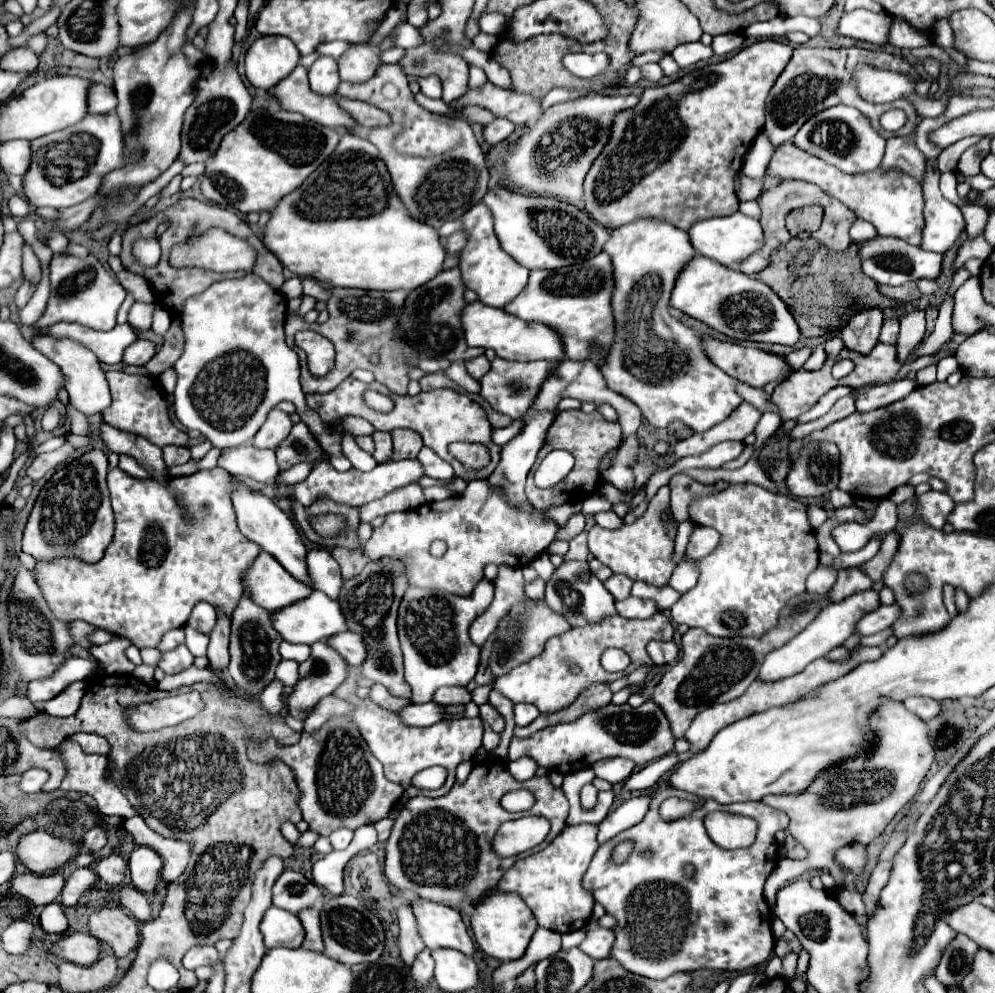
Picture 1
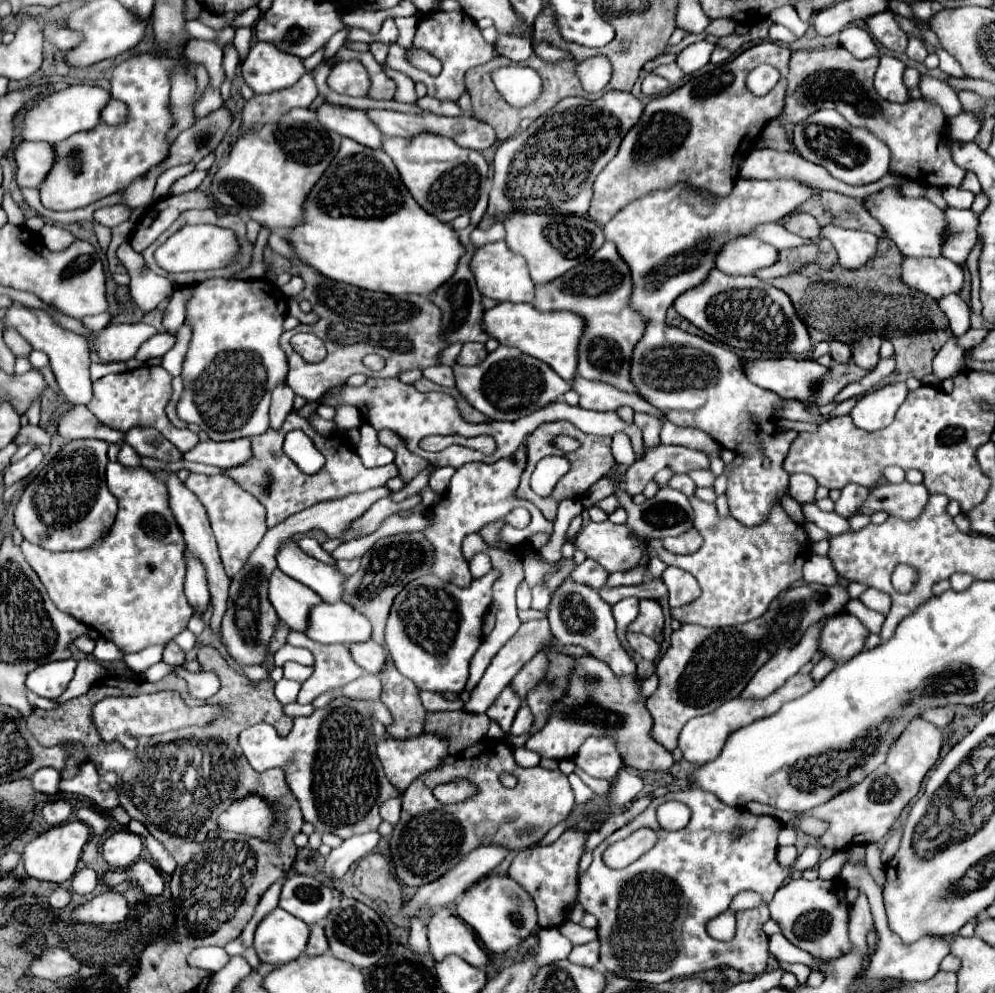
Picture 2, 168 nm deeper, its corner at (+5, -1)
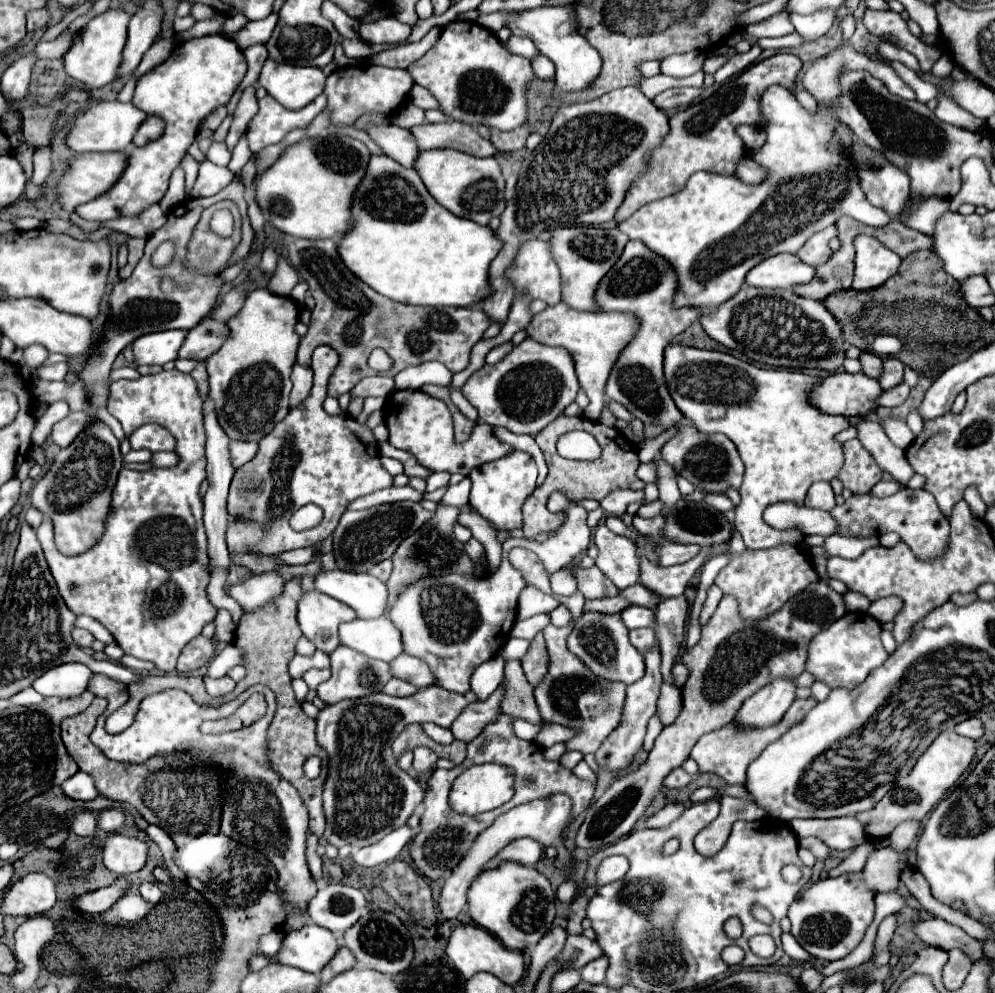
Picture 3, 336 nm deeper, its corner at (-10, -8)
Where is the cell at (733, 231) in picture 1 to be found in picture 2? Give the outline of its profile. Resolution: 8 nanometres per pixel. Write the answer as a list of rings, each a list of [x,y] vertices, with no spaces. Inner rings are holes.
[[[737,237],[717,255],[717,269],[727,275],[753,275],[757,269],[777,263],[779,251],[757,237]]]

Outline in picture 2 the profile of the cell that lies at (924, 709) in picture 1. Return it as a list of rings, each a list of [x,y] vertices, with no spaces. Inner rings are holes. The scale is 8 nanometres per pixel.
[[[947,705],[945,709],[929,709],[929,713],[923,713],[921,717],[923,717],[925,721],[933,723],[933,725],[939,727],[939,729],[945,729],[945,727],[953,721],[953,717],[955,717],[955,707]]]

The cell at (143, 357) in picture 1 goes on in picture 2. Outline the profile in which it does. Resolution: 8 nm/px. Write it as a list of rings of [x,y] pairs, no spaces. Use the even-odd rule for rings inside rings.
[[[157,333],[149,341],[145,341],[145,345],[141,345],[135,359],[147,363],[153,357],[163,357],[175,345],[175,341],[177,341],[177,337],[173,333]]]

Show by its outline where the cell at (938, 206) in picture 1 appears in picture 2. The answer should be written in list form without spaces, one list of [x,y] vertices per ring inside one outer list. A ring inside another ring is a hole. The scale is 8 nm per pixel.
[[[945,209],[949,217],[949,241],[945,243],[943,257],[951,259],[957,265],[967,265],[967,257],[977,243],[977,215],[971,209]]]

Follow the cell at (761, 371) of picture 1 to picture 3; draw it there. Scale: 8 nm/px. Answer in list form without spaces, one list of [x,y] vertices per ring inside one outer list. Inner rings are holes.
[[[834,372],[822,378],[810,392],[810,404],[824,414],[864,416],[874,408],[874,398],[882,394],[878,380],[858,374]]]

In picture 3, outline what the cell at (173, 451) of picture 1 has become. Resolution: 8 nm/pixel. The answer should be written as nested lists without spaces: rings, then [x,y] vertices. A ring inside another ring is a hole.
[[[148,424],[148,426],[138,428],[128,440],[130,440],[132,448],[146,448],[150,452],[160,452],[160,450],[172,452],[176,446],[174,436],[166,428],[156,426],[156,424]]]

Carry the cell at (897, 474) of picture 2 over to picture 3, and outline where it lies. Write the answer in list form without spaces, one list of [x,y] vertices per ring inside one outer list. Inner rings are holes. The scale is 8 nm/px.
[[[860,418],[860,422],[856,422],[852,426],[858,430],[858,440],[866,446],[866,450],[872,454],[876,464],[886,474],[890,474],[902,486],[914,476],[914,468],[908,464],[904,452],[900,452],[900,448],[892,446],[892,442],[888,440],[888,436],[884,434],[884,430],[878,422]]]

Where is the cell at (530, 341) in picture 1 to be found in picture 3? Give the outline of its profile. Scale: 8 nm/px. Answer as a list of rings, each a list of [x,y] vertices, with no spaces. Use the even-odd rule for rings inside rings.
[[[566,304],[548,306],[546,310],[532,316],[530,324],[526,326],[528,338],[548,344],[548,346],[562,346],[570,352],[574,358],[576,376],[580,382],[580,388],[590,398],[588,408],[584,410],[584,416],[588,420],[598,420],[602,406],[604,406],[604,386],[608,380],[608,374],[620,354],[620,350],[632,340],[634,332],[638,328],[638,320],[632,314],[622,312],[580,312],[574,308],[568,308]]]

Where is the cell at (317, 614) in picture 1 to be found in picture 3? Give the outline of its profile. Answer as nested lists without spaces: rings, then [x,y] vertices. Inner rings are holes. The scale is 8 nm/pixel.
[[[386,616],[372,620],[356,618],[340,624],[340,642],[360,654],[384,662],[394,660],[402,652],[400,632]]]

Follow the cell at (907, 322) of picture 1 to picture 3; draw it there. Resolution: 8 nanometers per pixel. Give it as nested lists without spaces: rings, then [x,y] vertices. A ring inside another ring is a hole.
[[[902,382],[902,384],[898,384],[896,388],[890,388],[890,390],[882,392],[882,396],[876,398],[876,404],[878,404],[878,406],[890,406],[890,408],[892,408],[892,406],[900,406],[900,404],[906,400],[908,392],[910,392],[910,386],[908,386],[906,382]]]

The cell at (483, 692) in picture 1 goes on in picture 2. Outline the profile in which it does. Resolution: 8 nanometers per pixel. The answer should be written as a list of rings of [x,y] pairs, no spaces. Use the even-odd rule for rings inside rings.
[[[539,619],[539,621],[527,621],[527,623],[521,623],[519,631],[497,651],[497,655],[493,657],[491,665],[487,667],[485,675],[481,677],[481,681],[477,683],[477,687],[471,691],[471,699],[465,703],[463,711],[467,713],[485,713],[497,699],[497,695],[505,689],[505,685],[511,683],[511,679],[519,673],[519,669],[539,651],[541,645],[549,643],[551,641],[551,631],[549,631],[549,621],[547,619]]]

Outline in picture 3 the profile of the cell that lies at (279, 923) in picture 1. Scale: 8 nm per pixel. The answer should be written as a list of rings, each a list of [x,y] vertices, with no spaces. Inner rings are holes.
[[[308,922],[304,924],[304,928],[286,934],[282,948],[276,956],[272,958],[255,956],[248,962],[248,968],[250,972],[256,972],[268,966],[270,962],[278,962],[316,974],[330,962],[336,950],[338,950],[338,940],[334,938],[334,934],[328,932],[326,928]]]

